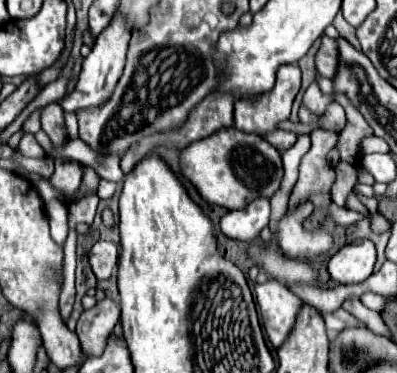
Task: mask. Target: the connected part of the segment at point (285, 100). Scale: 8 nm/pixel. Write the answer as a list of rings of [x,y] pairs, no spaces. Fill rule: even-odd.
[[[282,65],[276,73],[276,85],[272,91],[264,93],[264,97],[256,97],[256,101],[236,101],[234,103],[234,127],[246,133],[264,135],[266,131],[274,131],[276,123],[286,121],[290,117],[290,107],[300,89],[300,67],[298,65]]]

